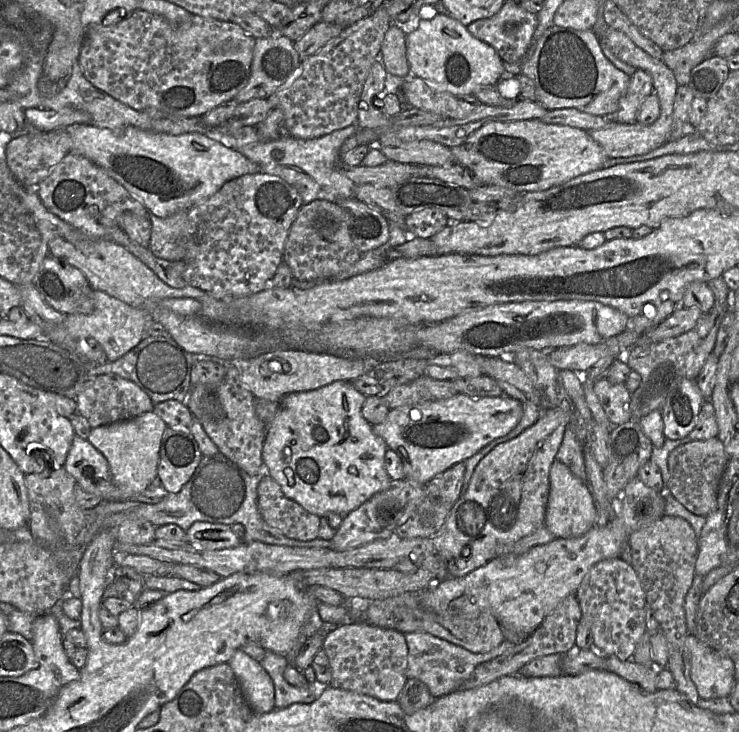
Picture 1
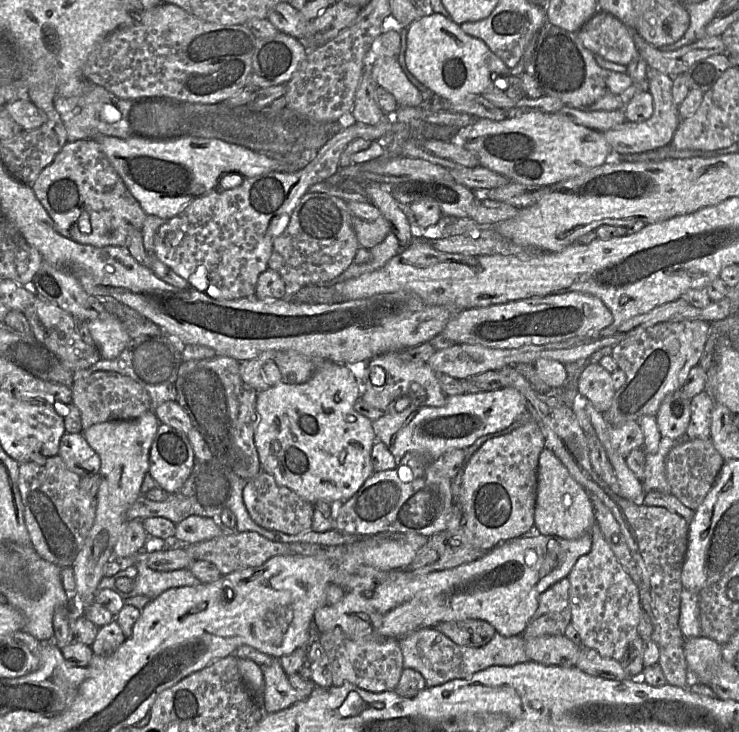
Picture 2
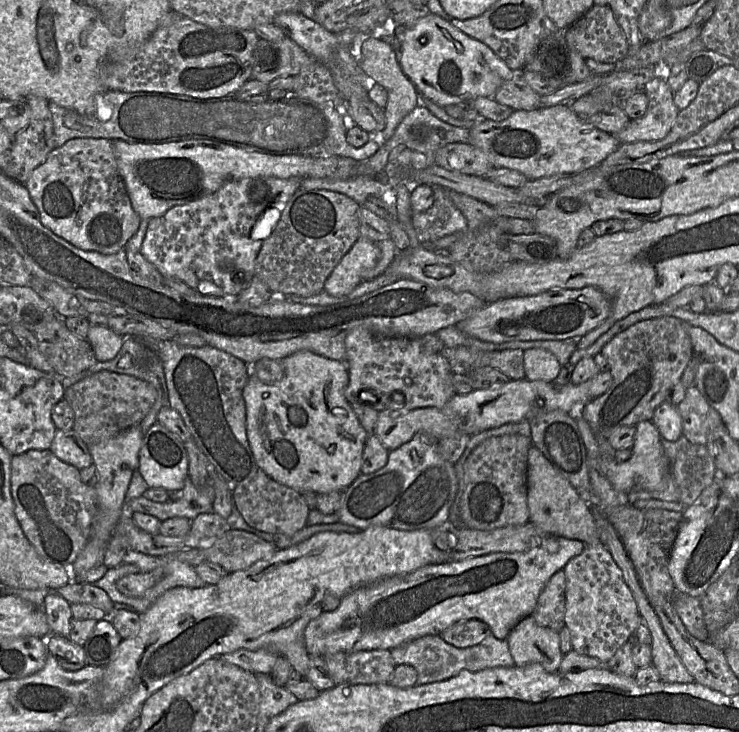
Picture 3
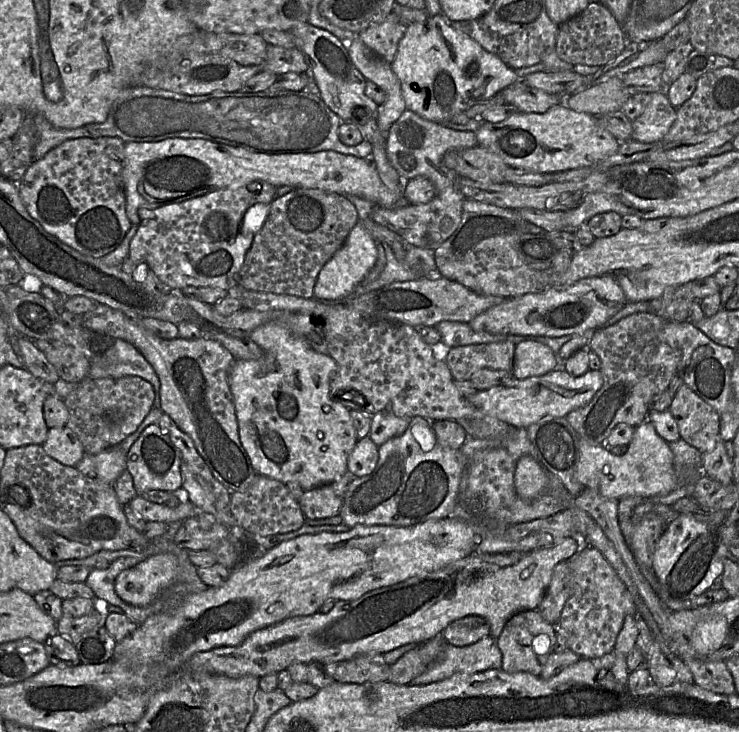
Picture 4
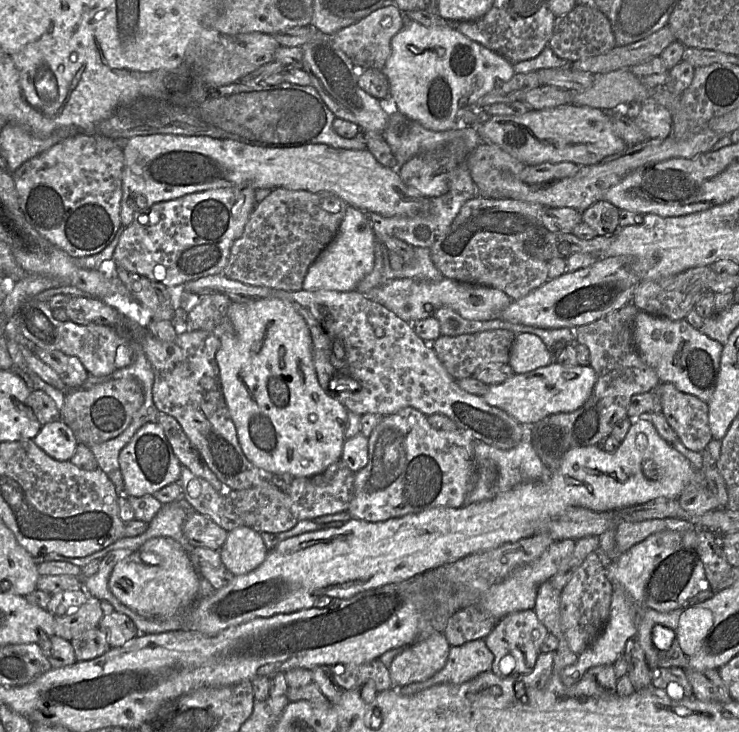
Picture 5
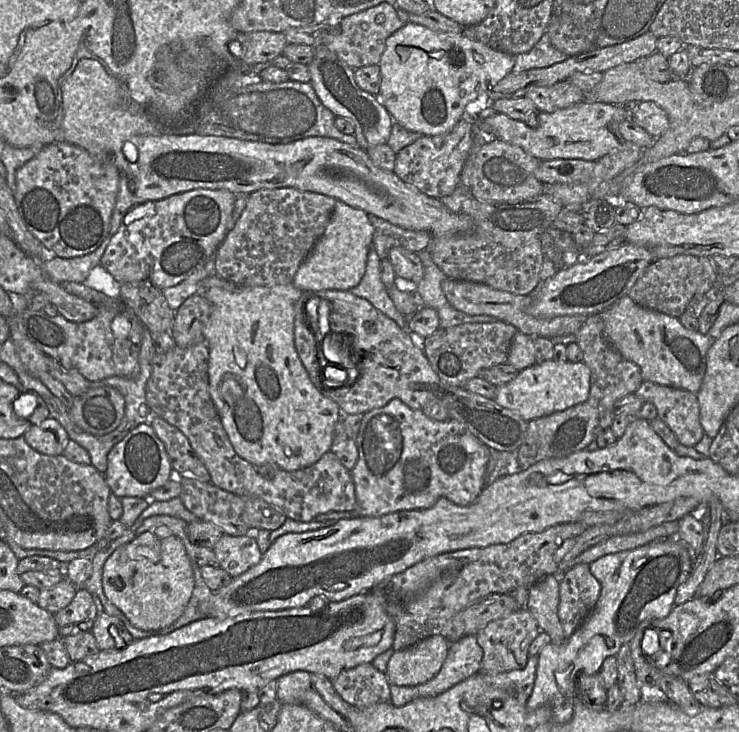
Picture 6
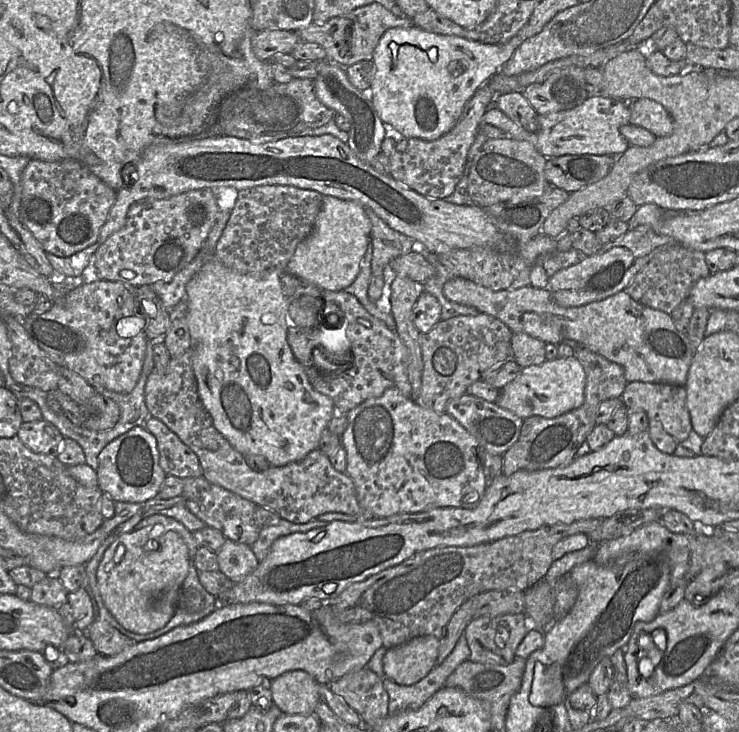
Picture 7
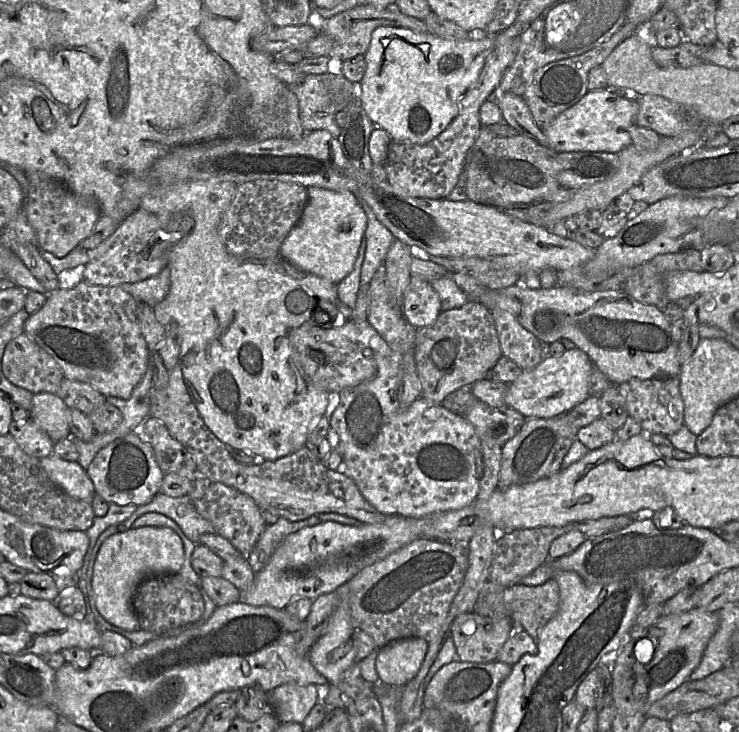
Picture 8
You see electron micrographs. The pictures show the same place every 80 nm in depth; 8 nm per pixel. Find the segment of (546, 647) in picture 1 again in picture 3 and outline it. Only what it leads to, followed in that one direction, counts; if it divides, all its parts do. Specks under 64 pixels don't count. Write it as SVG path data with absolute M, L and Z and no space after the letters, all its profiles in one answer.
M563 569L549 579L531 615L538 625L559 632L565 625L565 608L566 575Z

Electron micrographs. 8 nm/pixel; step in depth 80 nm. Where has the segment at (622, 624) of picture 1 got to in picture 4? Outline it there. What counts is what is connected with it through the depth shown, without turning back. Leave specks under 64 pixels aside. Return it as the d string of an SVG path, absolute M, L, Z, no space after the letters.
M590 545L568 559L571 582L557 627L565 631L567 648L581 657L598 660L610 653L627 615L635 615L631 594L603 554Z

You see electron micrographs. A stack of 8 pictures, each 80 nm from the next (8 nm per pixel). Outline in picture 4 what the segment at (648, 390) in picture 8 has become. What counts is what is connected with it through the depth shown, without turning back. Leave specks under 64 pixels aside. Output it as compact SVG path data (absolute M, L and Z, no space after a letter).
M683 384L676 391L668 410L684 441L703 453L713 449L720 439L720 415L713 407Z

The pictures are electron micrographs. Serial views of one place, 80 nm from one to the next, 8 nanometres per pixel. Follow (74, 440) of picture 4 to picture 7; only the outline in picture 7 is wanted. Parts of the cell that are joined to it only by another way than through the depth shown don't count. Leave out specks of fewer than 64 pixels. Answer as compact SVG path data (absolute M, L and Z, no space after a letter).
M44 419L23 422L17 437L34 453L54 456L58 454L64 439L58 428Z

